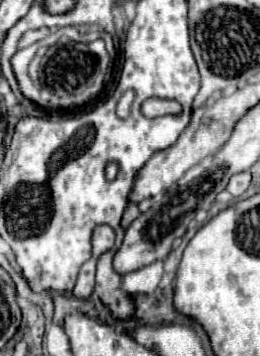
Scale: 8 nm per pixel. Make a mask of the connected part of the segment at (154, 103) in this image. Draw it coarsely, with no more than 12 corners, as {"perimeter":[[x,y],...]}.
{"perimeter":[[146,99],[142,113],[148,118],[180,115],[176,100]]}

